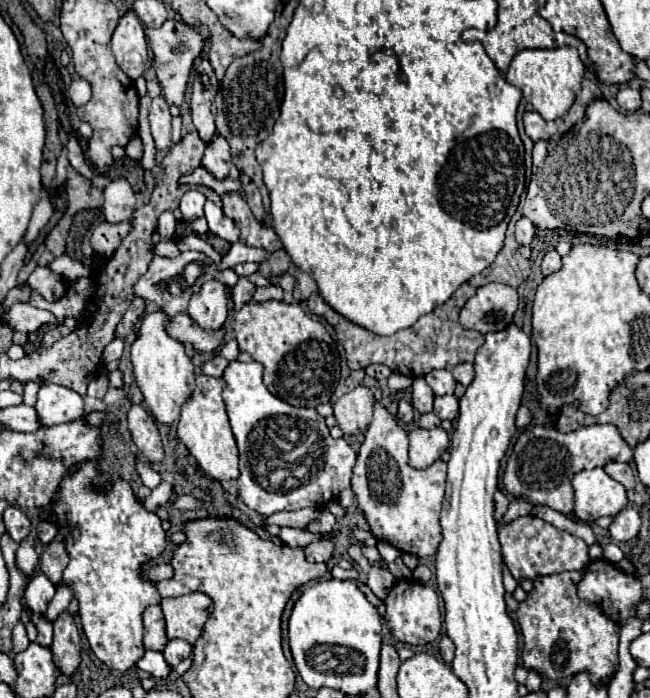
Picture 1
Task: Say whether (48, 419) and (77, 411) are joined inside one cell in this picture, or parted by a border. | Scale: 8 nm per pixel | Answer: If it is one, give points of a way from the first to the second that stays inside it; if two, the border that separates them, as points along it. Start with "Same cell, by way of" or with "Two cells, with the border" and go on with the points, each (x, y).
Same cell, by way of (63, 405)

